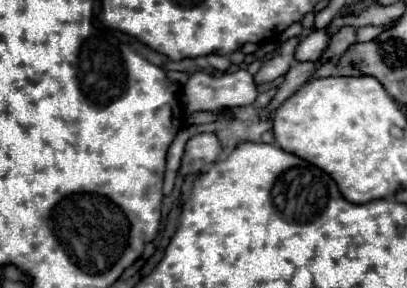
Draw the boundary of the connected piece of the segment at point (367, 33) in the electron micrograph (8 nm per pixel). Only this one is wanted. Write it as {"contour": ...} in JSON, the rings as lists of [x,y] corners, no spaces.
{"contour":[[[372,25],[357,28],[356,43],[362,43],[376,39],[383,31],[389,28],[391,27],[377,27]]]}

